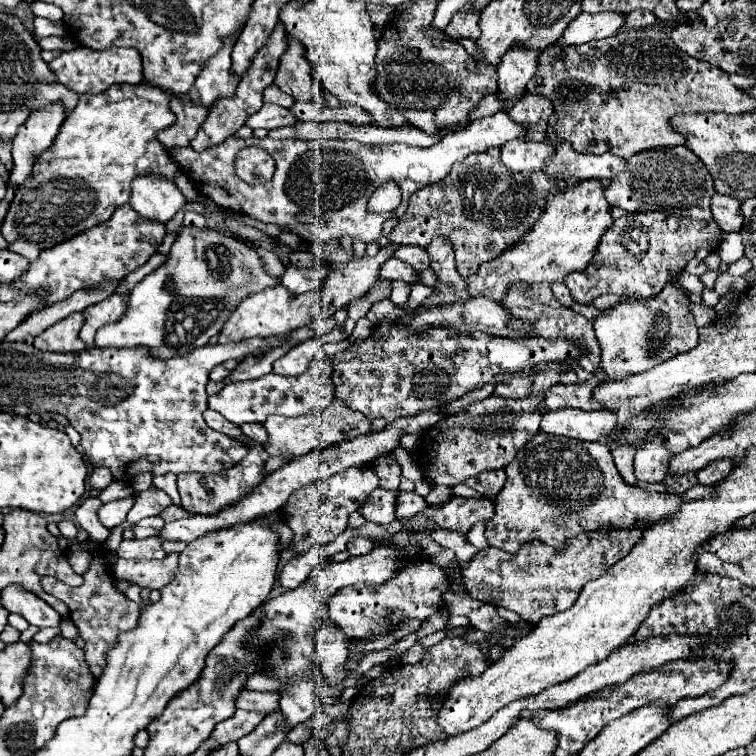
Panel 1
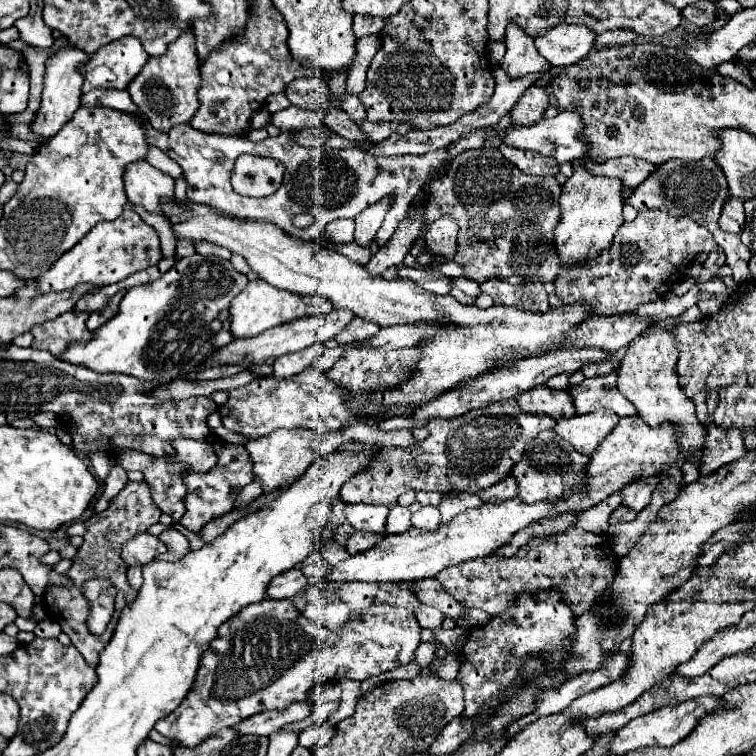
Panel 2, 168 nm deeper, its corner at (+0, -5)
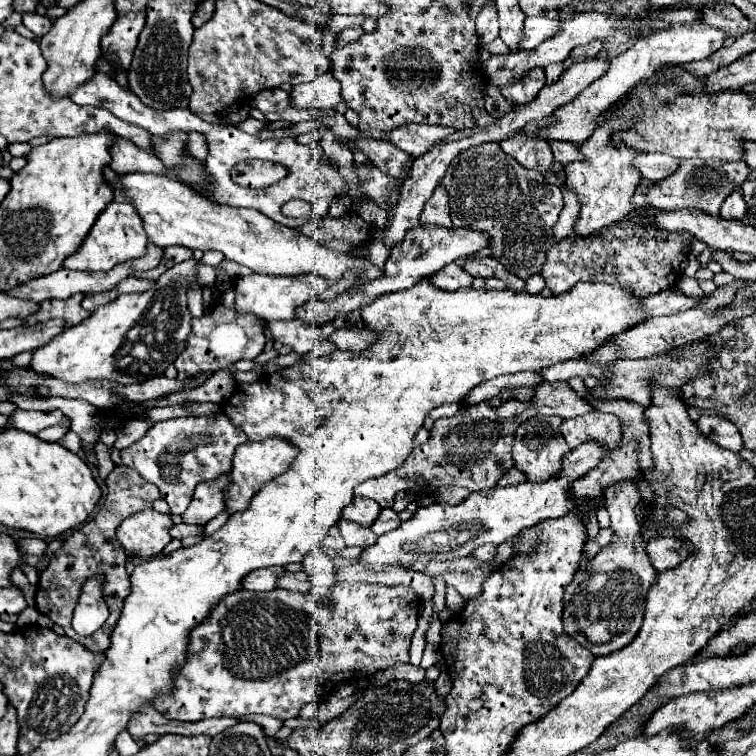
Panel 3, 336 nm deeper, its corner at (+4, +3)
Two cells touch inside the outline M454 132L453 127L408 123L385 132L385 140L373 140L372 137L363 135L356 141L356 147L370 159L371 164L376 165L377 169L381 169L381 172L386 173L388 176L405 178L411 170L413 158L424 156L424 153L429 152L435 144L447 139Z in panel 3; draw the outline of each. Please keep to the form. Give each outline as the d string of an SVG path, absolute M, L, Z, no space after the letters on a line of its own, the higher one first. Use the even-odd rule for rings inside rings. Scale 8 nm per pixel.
M408 123L385 132L385 138L412 158L424 156L435 144L455 132L453 127Z
M363 135L356 141L356 147L370 159L371 164L388 176L405 178L411 170L412 156L396 148L387 139L373 140L372 137Z

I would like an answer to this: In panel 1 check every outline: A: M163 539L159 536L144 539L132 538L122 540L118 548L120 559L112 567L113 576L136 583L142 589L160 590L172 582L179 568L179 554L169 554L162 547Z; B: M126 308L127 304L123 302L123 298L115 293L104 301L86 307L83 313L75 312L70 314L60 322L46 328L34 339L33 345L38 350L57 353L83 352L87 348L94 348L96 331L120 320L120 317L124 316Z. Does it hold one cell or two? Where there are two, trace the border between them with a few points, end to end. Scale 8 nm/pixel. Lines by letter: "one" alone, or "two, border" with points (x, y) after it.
A: two, border (167, 555), (161, 559), (120, 558)
B: two, border (83, 313), (84, 322), (79, 330), (78, 337), (87, 347)

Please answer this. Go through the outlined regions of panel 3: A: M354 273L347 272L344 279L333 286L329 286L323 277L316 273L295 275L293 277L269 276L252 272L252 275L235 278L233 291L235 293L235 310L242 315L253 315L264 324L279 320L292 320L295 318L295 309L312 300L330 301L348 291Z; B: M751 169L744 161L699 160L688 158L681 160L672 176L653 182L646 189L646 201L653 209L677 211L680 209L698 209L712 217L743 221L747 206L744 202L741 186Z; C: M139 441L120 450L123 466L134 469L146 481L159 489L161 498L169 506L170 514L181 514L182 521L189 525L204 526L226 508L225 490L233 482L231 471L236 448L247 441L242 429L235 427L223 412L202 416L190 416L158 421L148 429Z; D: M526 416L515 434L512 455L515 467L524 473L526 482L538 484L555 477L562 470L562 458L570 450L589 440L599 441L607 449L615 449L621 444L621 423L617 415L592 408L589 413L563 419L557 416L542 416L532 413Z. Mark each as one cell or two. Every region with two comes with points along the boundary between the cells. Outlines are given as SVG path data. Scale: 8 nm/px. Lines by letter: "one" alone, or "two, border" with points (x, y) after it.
A: one
B: two, border (740, 188), (736, 188), (722, 201), (718, 209), (719, 215)
C: two, border (228, 472), (222, 472), (214, 479), (202, 480), (194, 488), (191, 499), (182, 514)
D: two, border (563, 419), (558, 425), (558, 429), (570, 449)

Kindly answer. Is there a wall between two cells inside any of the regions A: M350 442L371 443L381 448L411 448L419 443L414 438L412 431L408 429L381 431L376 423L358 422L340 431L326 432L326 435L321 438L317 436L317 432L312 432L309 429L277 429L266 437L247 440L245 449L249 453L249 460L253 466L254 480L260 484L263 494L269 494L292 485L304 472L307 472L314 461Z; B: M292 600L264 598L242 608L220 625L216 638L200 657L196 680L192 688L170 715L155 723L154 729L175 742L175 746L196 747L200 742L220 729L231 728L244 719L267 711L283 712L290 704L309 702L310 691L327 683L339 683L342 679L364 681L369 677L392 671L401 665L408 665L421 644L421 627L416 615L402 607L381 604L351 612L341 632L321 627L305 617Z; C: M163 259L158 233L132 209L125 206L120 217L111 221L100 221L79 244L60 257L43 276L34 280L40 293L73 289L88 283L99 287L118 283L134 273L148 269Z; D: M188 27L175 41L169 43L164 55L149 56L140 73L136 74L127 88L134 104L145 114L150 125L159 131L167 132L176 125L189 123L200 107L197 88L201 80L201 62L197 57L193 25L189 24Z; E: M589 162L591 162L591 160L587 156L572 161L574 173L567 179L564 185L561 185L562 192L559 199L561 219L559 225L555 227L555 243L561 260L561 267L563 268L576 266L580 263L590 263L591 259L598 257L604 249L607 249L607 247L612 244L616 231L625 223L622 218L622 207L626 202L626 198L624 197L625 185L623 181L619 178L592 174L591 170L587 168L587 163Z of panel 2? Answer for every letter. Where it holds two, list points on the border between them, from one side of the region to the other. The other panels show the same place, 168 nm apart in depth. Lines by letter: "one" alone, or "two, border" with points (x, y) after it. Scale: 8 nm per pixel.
A: one
B: one
C: one
D: one
E: one

